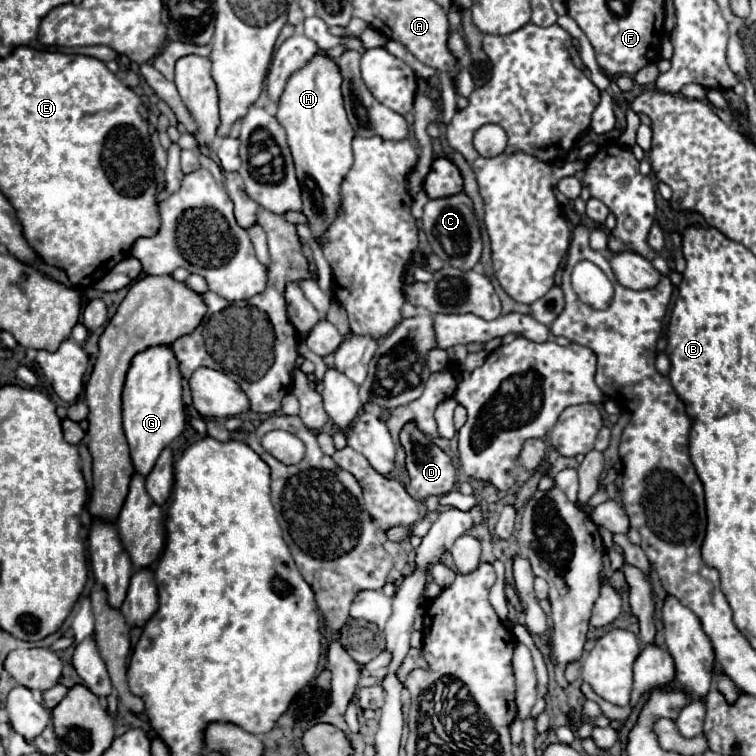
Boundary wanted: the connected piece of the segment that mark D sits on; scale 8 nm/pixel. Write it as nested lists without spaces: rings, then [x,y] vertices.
[[[404,425],[404,429],[400,429],[400,445],[404,445],[404,451],[406,451],[406,473],[410,477],[408,493],[414,499],[422,501],[430,495],[440,497],[454,489],[456,469],[452,465],[452,459],[430,437],[424,437],[424,433],[420,433],[420,429],[416,429],[416,425]]]

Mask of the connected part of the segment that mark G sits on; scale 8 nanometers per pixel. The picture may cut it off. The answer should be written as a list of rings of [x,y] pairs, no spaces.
[[[152,345],[132,357],[122,391],[122,417],[124,433],[130,445],[134,469],[148,475],[164,447],[168,447],[186,425],[182,403],[182,373],[178,369],[172,345]]]

